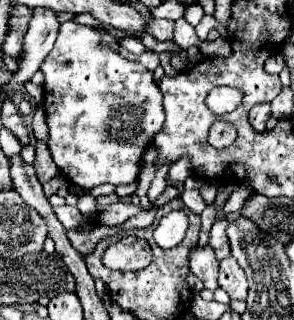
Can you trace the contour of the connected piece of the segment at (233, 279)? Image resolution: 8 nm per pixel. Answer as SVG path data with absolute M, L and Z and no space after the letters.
M232 255L220 261L220 275L218 275L220 287L232 297L232 299L246 299L248 281L242 271L242 267L236 263Z

